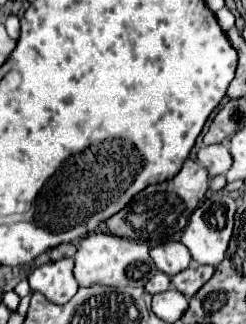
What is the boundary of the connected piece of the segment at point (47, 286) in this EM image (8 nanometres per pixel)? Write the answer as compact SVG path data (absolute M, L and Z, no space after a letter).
M61 258L57 262L47 262L29 274L29 284L33 292L41 292L53 304L67 304L77 292L77 282L73 278L73 258Z

